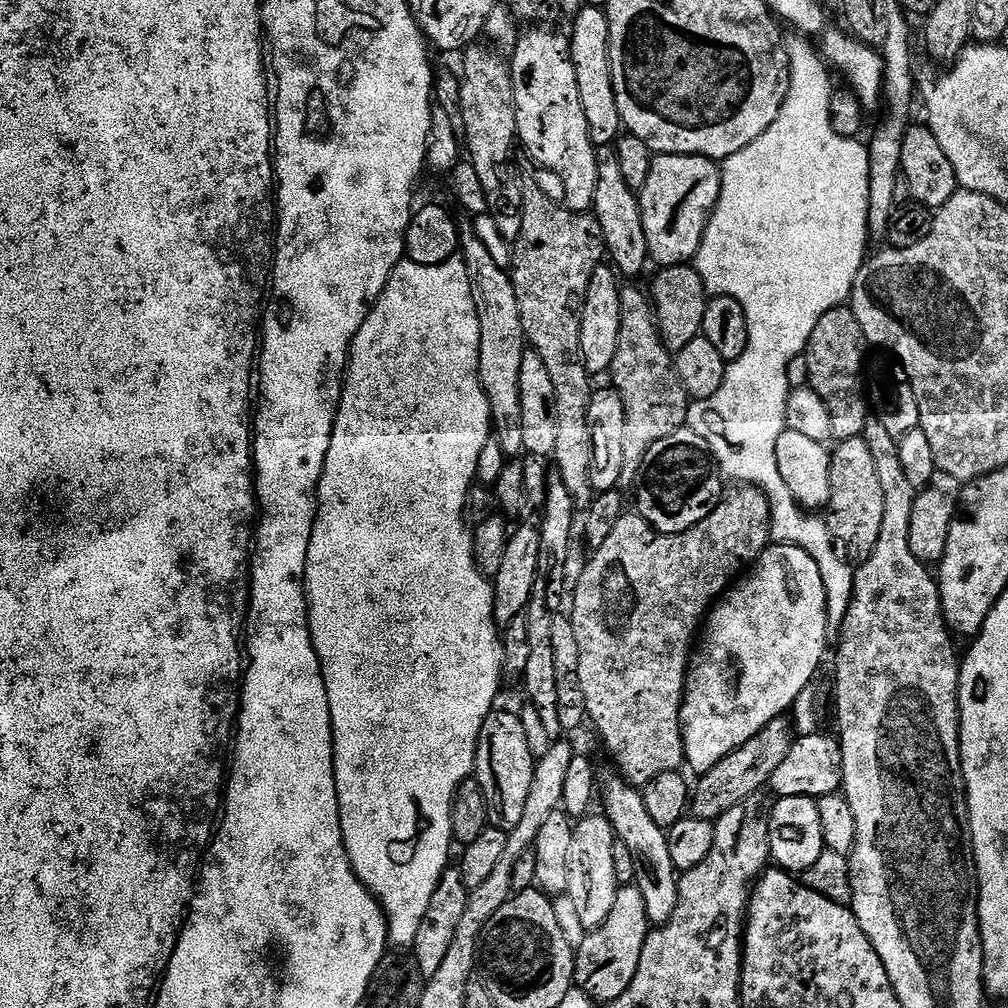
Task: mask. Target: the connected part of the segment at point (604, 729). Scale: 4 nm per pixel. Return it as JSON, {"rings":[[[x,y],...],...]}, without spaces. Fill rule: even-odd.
{"rings":[[[736,486],[733,487],[727,494],[721,496],[718,506],[714,510],[710,510],[710,514],[706,514],[706,518],[702,518],[702,522],[698,522],[698,526],[690,526],[690,530],[686,530],[682,534],[662,534],[661,532],[655,532],[648,523],[646,523],[639,514],[624,514],[617,525],[614,526],[614,530],[611,531],[609,538],[606,542],[602,543],[600,549],[591,553],[592,561],[585,566],[580,572],[580,577],[575,577],[574,588],[576,584],[576,593],[571,593],[570,604],[572,600],[572,609],[570,609],[570,615],[572,617],[572,625],[574,626],[574,635],[578,638],[578,682],[582,682],[582,694],[586,694],[586,710],[588,711],[588,720],[590,724],[596,727],[596,732],[600,735],[600,740],[604,743],[604,748],[608,751],[610,759],[616,763],[615,771],[619,775],[623,776],[629,784],[633,786],[643,786],[649,784],[654,778],[658,778],[658,774],[666,774],[667,772],[678,772],[685,767],[684,763],[684,743],[682,742],[682,730],[680,729],[680,703],[684,697],[684,679],[688,676],[688,665],[690,663],[690,657],[694,651],[694,641],[697,639],[698,633],[701,631],[702,625],[712,607],[725,592],[728,591],[730,585],[747,569],[749,566],[755,564],[757,558],[764,553],[764,549],[768,547],[770,543],[770,521],[768,519],[768,509],[770,507],[768,502],[768,495],[760,488],[754,488],[751,486]]]}

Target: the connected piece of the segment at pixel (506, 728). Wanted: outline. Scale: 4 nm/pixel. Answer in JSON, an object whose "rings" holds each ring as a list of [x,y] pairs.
{"rings":[[[493,710],[486,722],[482,722],[474,769],[474,779],[482,786],[482,794],[486,798],[491,827],[508,833],[522,822],[522,810],[526,806],[526,797],[530,795],[530,782],[534,782],[536,762],[530,754],[530,745],[526,743],[519,715],[515,711]]]}

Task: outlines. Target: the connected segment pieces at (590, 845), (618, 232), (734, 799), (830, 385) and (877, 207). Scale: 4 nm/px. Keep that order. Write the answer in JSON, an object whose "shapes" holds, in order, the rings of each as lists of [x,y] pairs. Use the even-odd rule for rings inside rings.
{"shapes":[[[[589,814],[579,821],[572,829],[570,838],[570,858],[568,867],[567,896],[574,902],[574,910],[578,910],[578,918],[586,930],[602,926],[606,918],[610,918],[610,909],[614,907],[617,883],[614,874],[614,842],[613,832],[607,816]]],[[[597,147],[596,165],[598,166],[598,186],[594,190],[591,211],[602,226],[607,259],[621,277],[640,276],[644,272],[644,263],[647,265],[650,257],[646,246],[646,230],[642,230],[642,214],[637,193],[632,192],[630,186],[626,186],[626,181],[622,179],[622,169],[618,166],[615,147]]],[[[791,719],[771,720],[762,731],[754,734],[754,738],[750,738],[750,742],[726,754],[726,758],[722,758],[718,766],[714,766],[705,776],[695,781],[690,792],[691,815],[715,822],[722,814],[726,814],[726,810],[734,810],[738,802],[757,795],[761,791],[759,788],[763,789],[767,785],[768,779],[781,764],[782,758],[790,754],[793,739],[794,725]]],[[[841,306],[831,308],[818,318],[818,326],[814,326],[814,334],[810,334],[808,347],[802,353],[808,371],[807,387],[812,388],[826,404],[826,410],[830,410],[830,430],[836,442],[863,436],[864,426],[870,419],[866,384],[864,388],[864,348],[862,326],[858,326],[851,307]]],[[[889,2],[886,6],[886,38],[884,39],[882,45],[882,59],[884,61],[884,89],[882,91],[882,108],[884,112],[884,121],[876,128],[876,133],[872,136],[872,141],[867,141],[866,147],[868,149],[868,166],[870,168],[870,178],[868,179],[868,231],[873,237],[879,236],[879,238],[884,238],[887,234],[888,227],[890,226],[891,214],[898,207],[898,200],[896,200],[896,180],[898,184],[898,177],[901,175],[900,163],[902,162],[902,138],[906,134],[906,130],[910,126],[910,121],[913,119],[912,116],[912,95],[917,95],[918,84],[916,88],[916,82],[912,78],[912,52],[908,49],[908,20],[909,17],[905,15],[902,11],[899,3]]]]}

